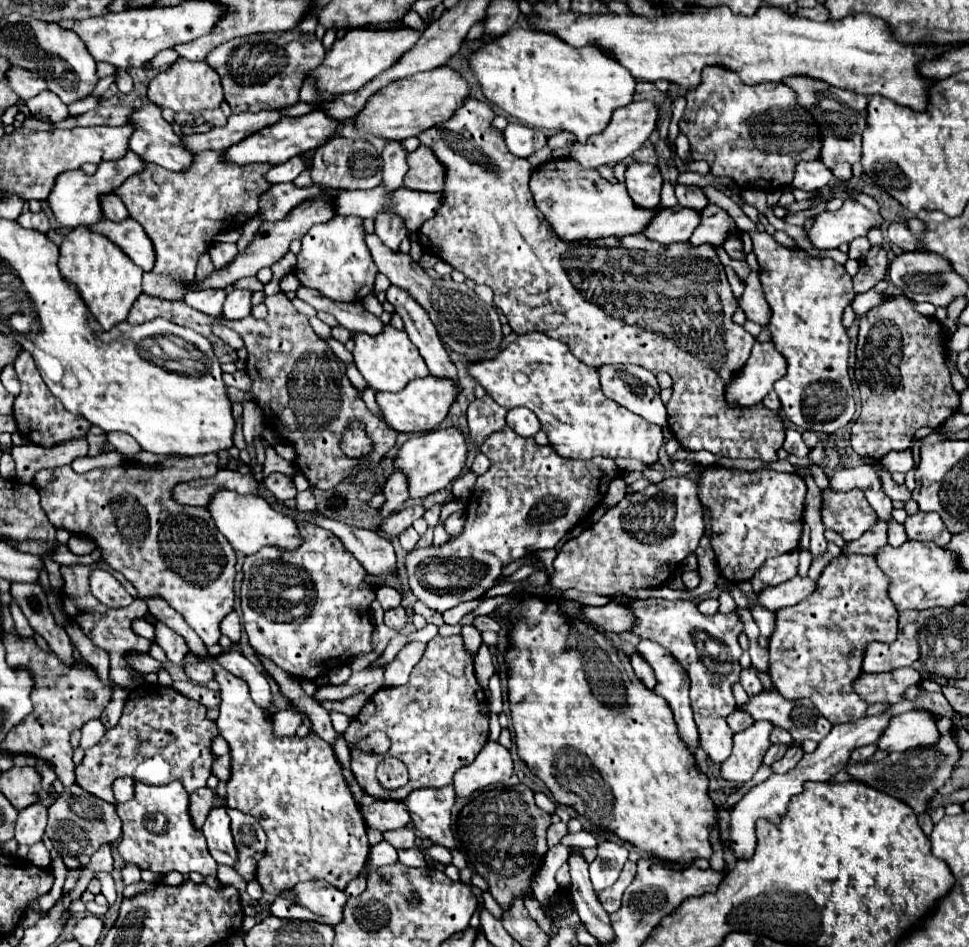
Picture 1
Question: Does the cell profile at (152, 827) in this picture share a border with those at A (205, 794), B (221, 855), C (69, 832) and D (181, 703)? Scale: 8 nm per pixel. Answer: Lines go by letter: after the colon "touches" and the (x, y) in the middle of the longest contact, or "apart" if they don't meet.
A: touches (190, 816)
B: touches (207, 846)
C: touches (119, 818)
D: touches (165, 784)

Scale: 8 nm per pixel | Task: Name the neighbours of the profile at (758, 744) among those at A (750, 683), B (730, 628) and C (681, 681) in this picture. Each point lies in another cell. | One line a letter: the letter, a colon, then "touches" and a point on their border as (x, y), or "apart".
A: apart
B: touches (731, 749)
C: apart

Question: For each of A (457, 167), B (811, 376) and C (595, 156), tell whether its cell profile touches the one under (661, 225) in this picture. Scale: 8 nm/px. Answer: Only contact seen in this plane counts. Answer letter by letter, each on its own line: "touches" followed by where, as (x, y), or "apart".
A: touches (662, 244)
B: apart
C: apart

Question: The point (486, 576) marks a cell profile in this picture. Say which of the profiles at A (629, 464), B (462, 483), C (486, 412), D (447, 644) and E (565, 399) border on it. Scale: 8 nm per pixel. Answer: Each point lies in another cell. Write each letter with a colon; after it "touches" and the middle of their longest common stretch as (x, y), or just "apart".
A: touches (617, 466)
B: touches (473, 488)
C: touches (491, 434)
D: apart
E: touches (576, 458)

